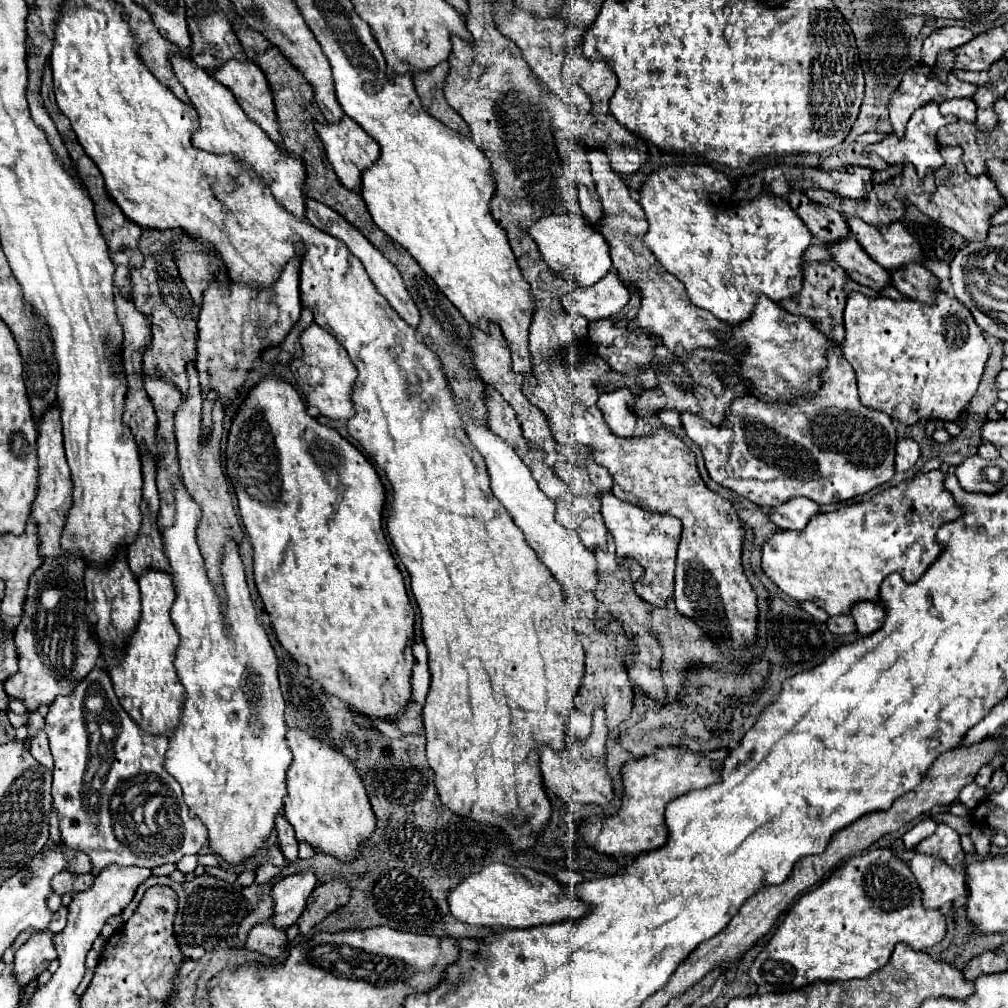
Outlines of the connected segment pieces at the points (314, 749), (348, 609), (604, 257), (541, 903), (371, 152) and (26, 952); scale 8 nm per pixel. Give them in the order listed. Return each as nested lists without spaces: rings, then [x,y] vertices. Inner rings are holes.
[[[300,728],[288,730],[288,746],[294,760],[288,768],[284,816],[292,824],[296,838],[310,842],[316,850],[328,852],[338,860],[352,860],[358,854],[358,846],[376,828],[376,818],[354,762],[340,748]]]
[[[264,376],[252,390],[246,394],[244,402],[240,404],[238,414],[232,420],[228,442],[226,442],[226,472],[232,482],[232,488],[236,492],[238,510],[242,516],[242,522],[246,526],[246,532],[250,536],[252,548],[254,548],[254,578],[258,586],[258,594],[264,602],[264,610],[268,612],[274,632],[280,640],[280,644],[294,656],[298,664],[308,666],[308,674],[312,680],[318,680],[322,688],[328,694],[338,696],[342,702],[354,706],[362,716],[368,720],[360,720],[360,724],[374,726],[378,720],[386,720],[388,716],[400,714],[406,706],[406,702],[412,696],[410,688],[410,674],[412,674],[412,642],[414,642],[414,608],[410,606],[404,578],[400,570],[396,568],[396,562],[392,558],[390,546],[386,542],[386,536],[382,532],[382,504],[384,504],[384,488],[382,482],[374,470],[374,466],[350,444],[346,442],[336,430],[330,430],[326,426],[320,426],[316,418],[308,416],[306,406],[294,386],[280,378],[280,376]]]
[[[574,214],[572,218],[544,216],[528,228],[528,234],[538,244],[538,250],[542,252],[548,268],[552,272],[564,276],[572,284],[580,284],[580,286],[596,284],[596,280],[600,280],[602,276],[606,276],[612,270],[606,240],[580,214]]]
[[[494,862],[450,888],[448,906],[456,920],[490,928],[530,928],[560,920],[578,920],[588,912],[584,902],[574,896],[562,898],[560,894],[562,886],[552,876],[544,876],[530,868],[512,868]]]
[[[342,116],[338,122],[334,124],[320,124],[320,122],[314,122],[314,128],[316,132],[322,136],[322,142],[324,142],[324,150],[326,150],[326,156],[328,156],[328,162],[332,164],[336,176],[340,178],[340,182],[346,186],[346,188],[352,188],[352,190],[360,190],[360,174],[364,168],[368,168],[370,164],[374,164],[374,160],[378,158],[380,154],[380,148],[378,148],[378,142],[360,126],[356,124],[352,118],[348,116]]]
[[[44,930],[36,932],[28,938],[28,942],[16,952],[14,960],[14,972],[22,986],[26,986],[30,980],[34,980],[40,972],[48,968],[48,964],[56,958],[56,946],[54,946],[56,932]]]

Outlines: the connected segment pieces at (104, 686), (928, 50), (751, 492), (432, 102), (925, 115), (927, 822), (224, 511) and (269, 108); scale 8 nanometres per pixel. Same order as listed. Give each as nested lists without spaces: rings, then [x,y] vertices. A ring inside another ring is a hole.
[[[100,666],[92,668],[92,672],[80,680],[70,694],[58,696],[50,704],[46,716],[46,734],[54,756],[52,798],[60,816],[62,840],[68,848],[88,852],[94,864],[91,874],[95,877],[108,864],[156,868],[168,862],[178,862],[186,854],[200,852],[200,848],[208,842],[206,826],[200,822],[200,818],[190,816],[180,784],[172,780],[168,772],[164,772],[162,760],[168,748],[168,736],[148,734],[124,712],[112,690],[106,670]],[[90,700],[98,700],[100,710],[90,710]]]
[[[948,26],[948,28],[938,28],[934,30],[926,40],[924,40],[924,48],[922,48],[922,62],[932,66],[936,62],[936,54],[940,50],[952,50],[958,48],[966,42],[970,42],[974,38],[974,34],[968,28],[960,28],[960,26]]]
[[[830,342],[826,350],[828,366],[820,372],[820,390],[812,396],[798,396],[790,404],[780,402],[762,402],[756,396],[738,396],[730,408],[722,424],[710,424],[704,418],[682,412],[682,428],[688,438],[696,442],[706,460],[708,474],[714,482],[732,492],[756,502],[758,506],[776,506],[784,504],[790,498],[804,496],[814,500],[816,504],[836,504],[858,494],[864,494],[894,476],[894,446],[896,446],[896,428],[892,418],[884,412],[876,412],[864,408],[856,390],[856,376],[852,366],[842,356],[842,346],[838,342]],[[788,408],[796,408],[798,414],[786,414]]]
[[[440,62],[438,66],[434,66],[428,72],[418,72],[414,76],[414,86],[422,100],[424,110],[428,110],[434,118],[438,118],[446,126],[468,136],[470,134],[468,124],[460,118],[460,114],[456,110],[452,110],[448,106],[448,102],[444,98],[444,82],[448,76],[448,66],[450,66],[448,62]]]
[[[928,102],[928,104],[920,106],[920,108],[912,114],[912,118],[908,120],[904,138],[898,138],[896,134],[886,134],[882,142],[874,144],[874,146],[876,146],[876,152],[878,152],[884,160],[910,162],[910,164],[914,164],[918,176],[924,176],[928,168],[930,168],[930,170],[936,170],[936,168],[940,168],[940,166],[944,164],[944,160],[942,160],[942,156],[940,156],[940,152],[938,152],[940,146],[938,146],[938,142],[936,142],[936,132],[938,132],[938,128],[942,128],[942,126],[946,126],[946,124],[950,124],[950,122],[954,122],[954,116],[948,116],[948,118],[942,116],[942,114],[938,112],[938,104],[936,104],[936,102]]]
[[[930,818],[920,820],[914,828],[910,828],[910,830],[902,836],[904,848],[906,848],[908,852],[912,852],[912,848],[914,848],[918,842],[922,842],[922,840],[928,838],[928,836],[932,836],[934,832],[936,832],[936,824],[934,824]]]
[[[194,360],[188,362],[188,394],[182,398],[178,410],[176,410],[176,418],[174,418],[174,428],[176,428],[176,442],[178,442],[178,462],[180,462],[180,470],[182,470],[182,478],[184,484],[190,492],[190,496],[200,504],[202,508],[202,522],[198,528],[198,544],[202,550],[202,556],[206,560],[206,568],[208,568],[208,576],[210,580],[216,584],[220,598],[224,598],[222,592],[222,580],[220,580],[220,570],[218,570],[218,556],[220,556],[220,548],[224,544],[226,538],[234,538],[236,542],[242,540],[242,530],[238,526],[238,518],[232,506],[232,496],[228,490],[228,482],[226,476],[222,472],[220,466],[220,438],[222,438],[222,418],[224,418],[224,410],[222,404],[216,400],[214,410],[212,410],[212,430],[208,434],[208,438],[204,440],[204,432],[202,432],[202,396],[200,396],[200,384],[198,384],[198,370],[194,366]]]
[[[228,60],[224,62],[220,68],[216,70],[206,70],[214,80],[218,80],[220,84],[224,84],[226,88],[232,90],[234,98],[238,100],[238,104],[242,106],[244,114],[256,122],[276,144],[282,146],[282,140],[280,140],[280,132],[276,128],[276,114],[274,114],[274,104],[272,104],[272,92],[268,88],[268,82],[264,80],[264,74],[260,72],[260,68],[256,64],[252,64],[250,60]]]

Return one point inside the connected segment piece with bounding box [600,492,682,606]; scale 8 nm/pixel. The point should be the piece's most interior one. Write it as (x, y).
(651, 539)

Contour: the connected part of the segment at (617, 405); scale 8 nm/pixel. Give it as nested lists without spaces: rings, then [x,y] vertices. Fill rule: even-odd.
[[[628,388],[606,392],[606,394],[602,394],[598,398],[598,408],[602,410],[602,414],[606,418],[606,424],[610,426],[610,430],[616,436],[628,438],[634,432],[636,414],[630,408],[632,398],[634,396],[632,396],[632,392]]]

